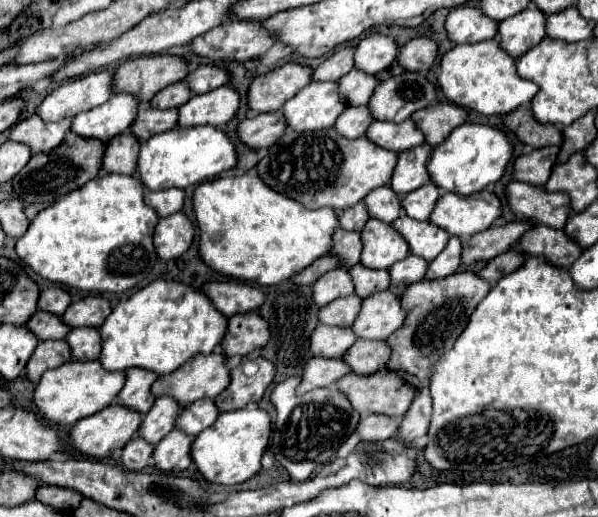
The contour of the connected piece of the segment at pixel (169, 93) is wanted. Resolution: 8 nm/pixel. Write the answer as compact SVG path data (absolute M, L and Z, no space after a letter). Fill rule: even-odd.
M181 81L175 85L167 85L165 89L161 89L153 99L151 99L151 107L155 109L173 109L179 107L183 103L187 103L187 99L191 97L189 87Z

